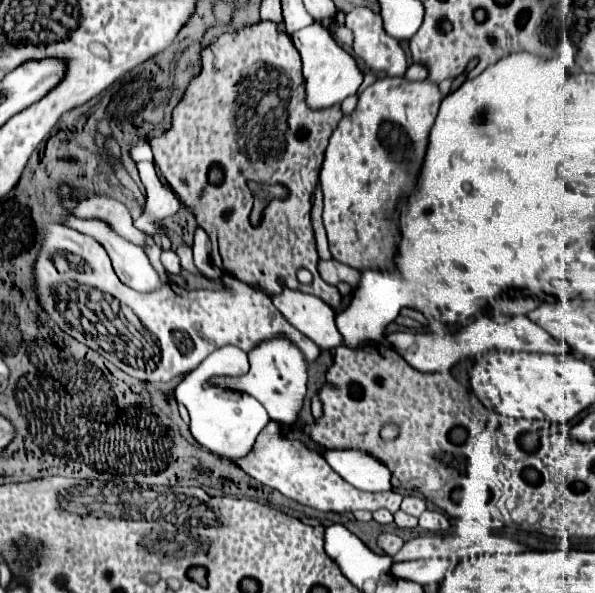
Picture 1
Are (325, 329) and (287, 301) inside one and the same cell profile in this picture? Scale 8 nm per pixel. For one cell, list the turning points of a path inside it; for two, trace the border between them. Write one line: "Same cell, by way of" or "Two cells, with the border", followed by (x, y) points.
Same cell, by way of (308, 302)

